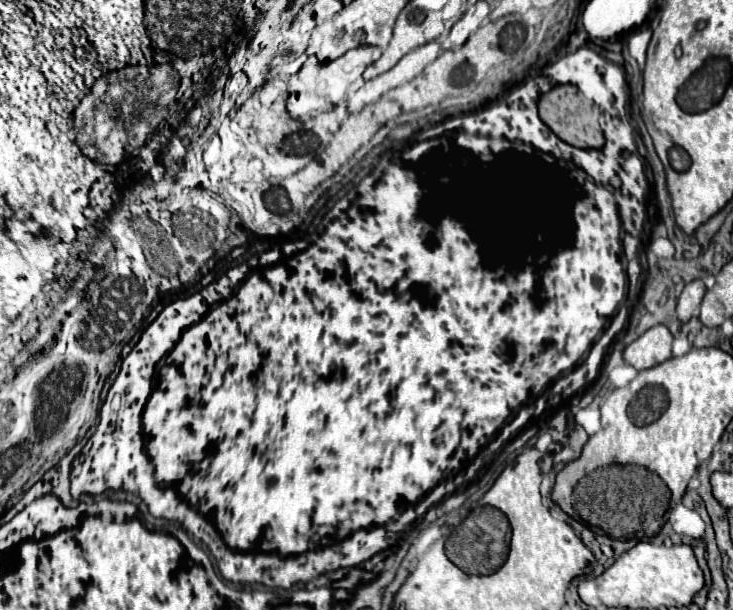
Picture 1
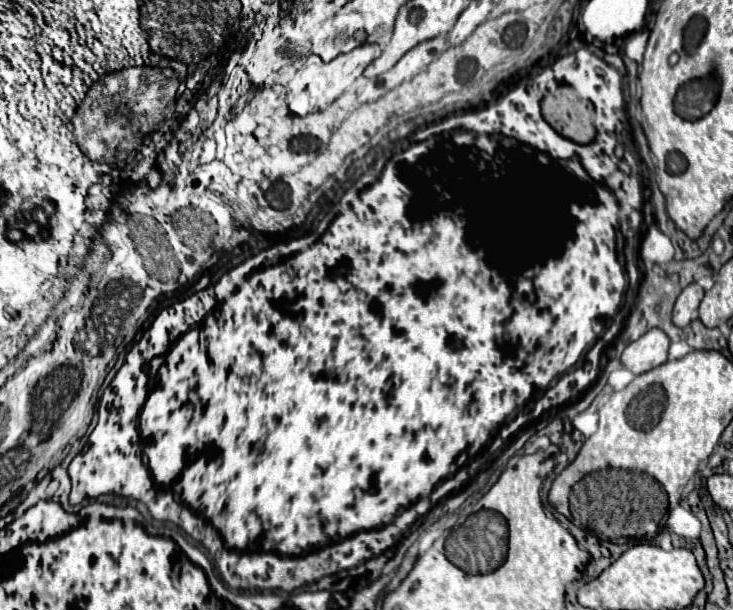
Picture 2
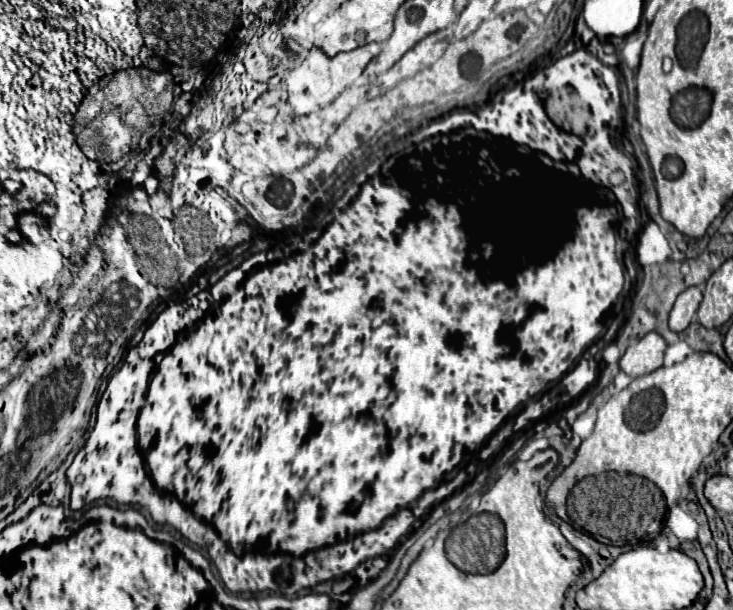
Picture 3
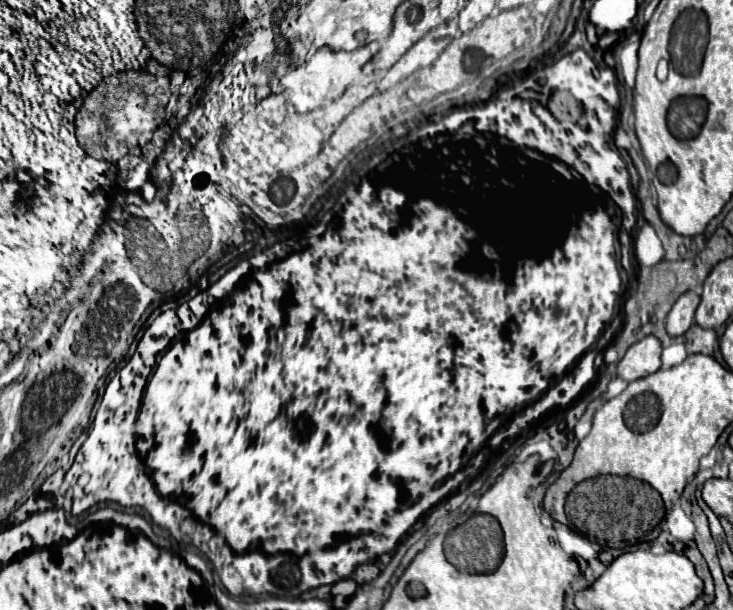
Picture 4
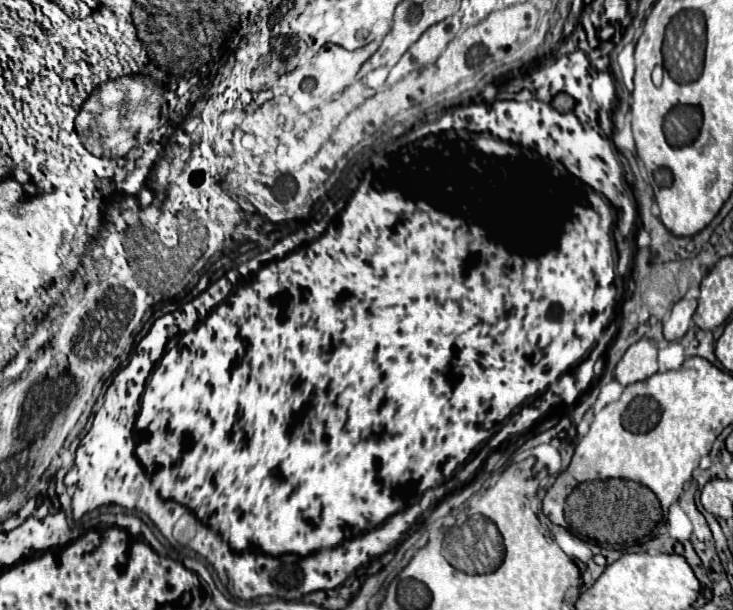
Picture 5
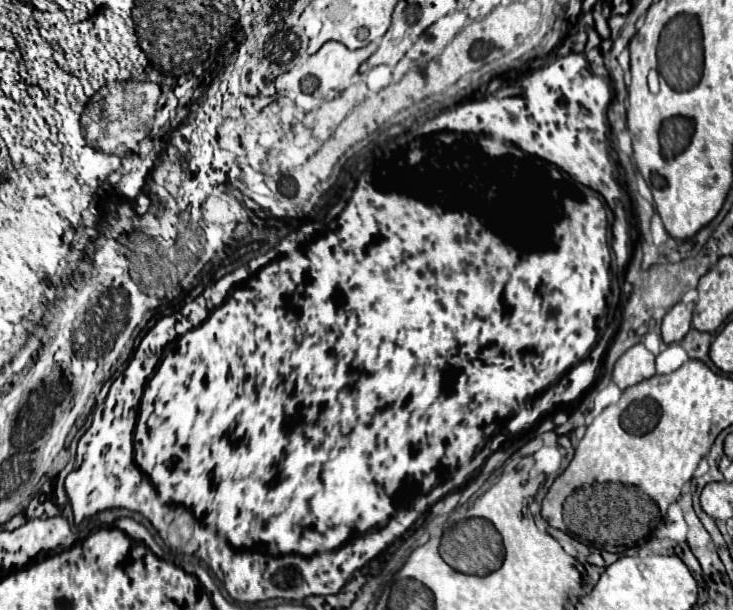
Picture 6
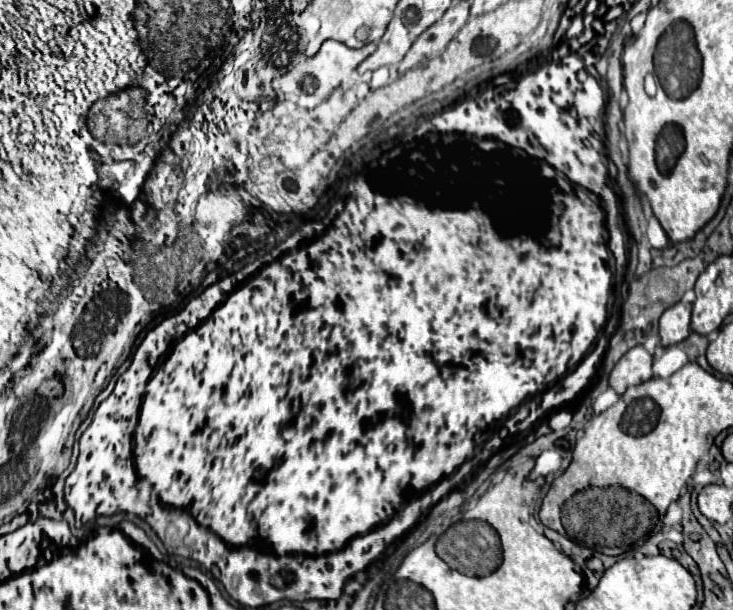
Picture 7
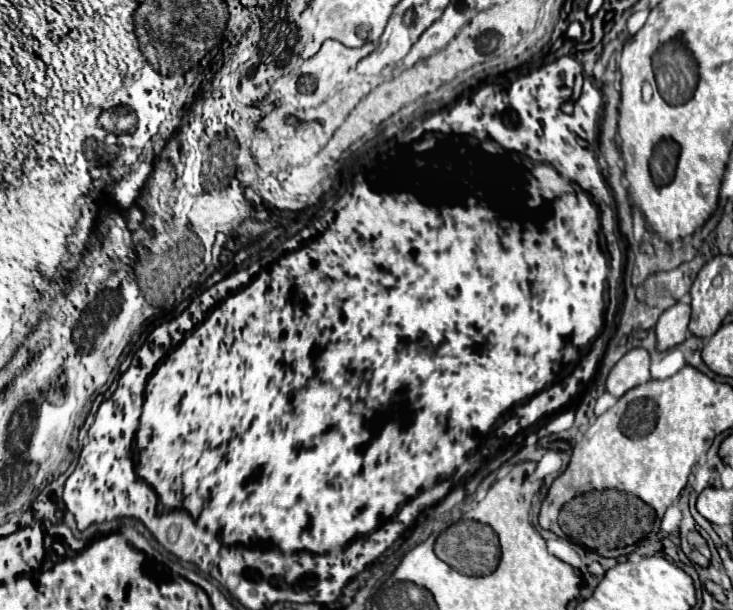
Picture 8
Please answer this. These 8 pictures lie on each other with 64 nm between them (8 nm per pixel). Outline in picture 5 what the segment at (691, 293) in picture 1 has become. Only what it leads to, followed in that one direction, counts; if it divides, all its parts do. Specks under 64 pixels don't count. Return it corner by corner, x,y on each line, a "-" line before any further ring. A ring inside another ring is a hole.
686,300
676,302
670,316
664,320
664,338
670,340
670,342
680,340
690,328
694,310
696,310
696,300
692,300
692,302
686,302

